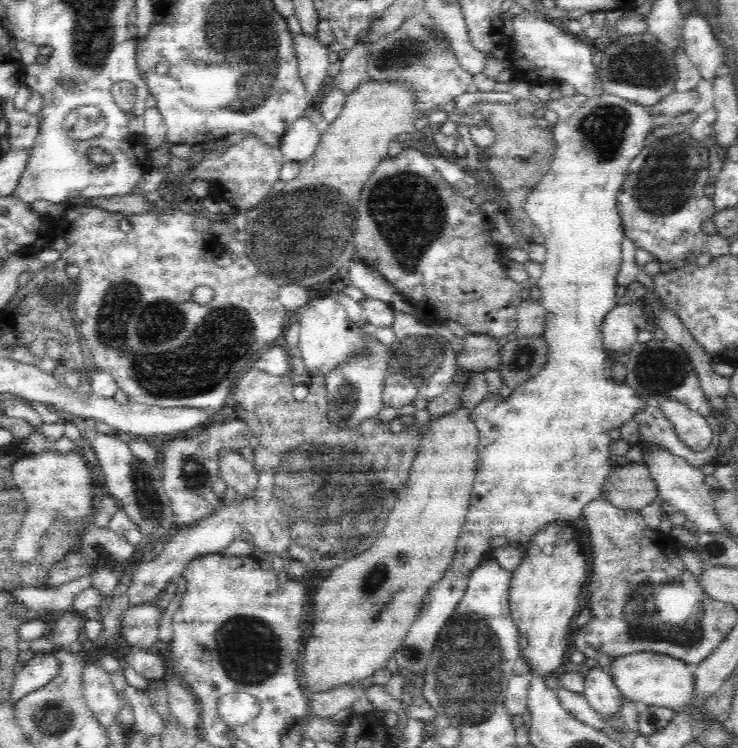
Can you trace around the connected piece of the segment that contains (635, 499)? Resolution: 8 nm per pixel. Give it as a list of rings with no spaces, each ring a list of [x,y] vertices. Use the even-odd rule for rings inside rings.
[[[645,462],[615,465],[608,473],[601,496],[622,510],[639,511],[652,504],[657,486]]]

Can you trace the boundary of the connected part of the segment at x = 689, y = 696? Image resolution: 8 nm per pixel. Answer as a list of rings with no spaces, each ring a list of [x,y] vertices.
[[[636,652],[616,658],[610,667],[610,677],[626,701],[644,702],[647,708],[670,709],[682,712],[696,706],[694,697],[694,669],[669,655],[652,652]]]

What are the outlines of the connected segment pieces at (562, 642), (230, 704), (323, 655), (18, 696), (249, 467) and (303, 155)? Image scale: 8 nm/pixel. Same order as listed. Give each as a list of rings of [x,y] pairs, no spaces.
[[[554,523],[533,534],[522,562],[511,572],[509,609],[518,627],[521,655],[537,676],[550,677],[568,660],[574,621],[581,609],[582,583],[588,578],[586,568],[586,555],[580,552],[573,527]]]
[[[244,692],[229,693],[218,701],[221,720],[230,728],[248,725],[261,712],[261,704],[253,695]]]
[[[460,406],[442,418],[431,419],[424,426],[424,436],[416,459],[410,464],[406,485],[399,493],[377,540],[369,549],[332,569],[317,586],[313,597],[312,631],[304,644],[299,674],[308,695],[331,692],[350,685],[354,680],[370,678],[377,670],[385,668],[416,620],[422,600],[450,566],[468,512],[478,467],[479,432],[469,412],[465,406]]]
[[[41,654],[19,665],[8,701],[15,706],[26,696],[38,691],[38,688],[52,682],[59,670],[60,665],[53,654]]]
[[[222,450],[219,459],[219,478],[227,484],[231,497],[253,495],[259,476],[255,466],[241,456],[241,452]]]
[[[308,113],[295,120],[279,144],[283,160],[304,164],[314,154],[320,142],[321,131],[318,127],[308,119]]]

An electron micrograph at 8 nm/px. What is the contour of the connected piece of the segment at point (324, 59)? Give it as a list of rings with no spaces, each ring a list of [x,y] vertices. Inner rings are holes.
[[[302,31],[293,34],[293,47],[297,56],[298,70],[302,83],[306,87],[309,102],[320,94],[320,88],[326,80],[328,62],[328,46],[322,44],[315,36]]]

